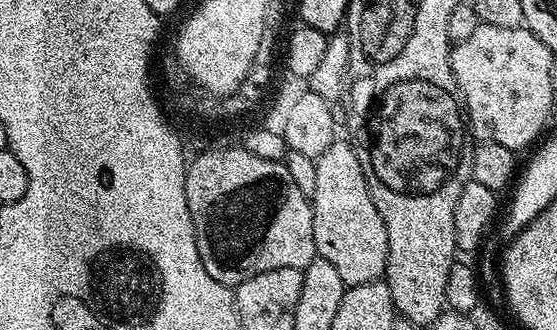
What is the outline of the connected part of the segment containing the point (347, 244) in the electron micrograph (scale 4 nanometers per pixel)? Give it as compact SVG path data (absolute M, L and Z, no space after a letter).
M337 139L321 157L315 158L315 163L318 180L310 200L318 256L334 263L346 287L381 280L388 258L386 227L378 207L374 207L355 149L347 140Z

